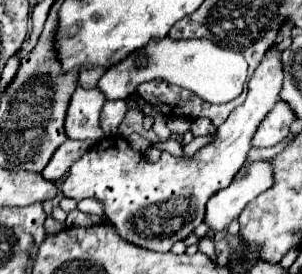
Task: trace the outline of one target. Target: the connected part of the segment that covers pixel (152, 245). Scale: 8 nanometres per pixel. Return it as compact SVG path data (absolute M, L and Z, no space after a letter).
M273 45L247 83L247 99L243 105L233 109L229 119L217 127L213 141L201 147L199 153L193 157L175 157L163 151L157 163L149 163L139 151L133 151L125 139L115 135L105 137L73 163L61 185L63 195L75 201L85 197L103 201L107 219L123 239L145 249L169 251L175 241L185 239L203 223L207 199L227 187L243 167L259 123L279 101L281 83L281 51Z

